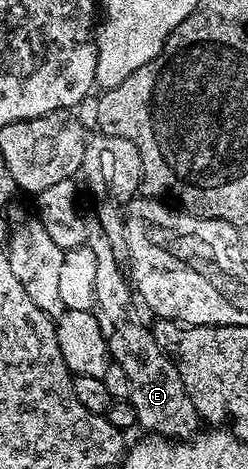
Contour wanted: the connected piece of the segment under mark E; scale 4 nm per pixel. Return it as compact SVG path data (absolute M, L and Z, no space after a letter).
M97 233L92 236L91 246L95 253L93 316L99 321L99 329L105 338L112 362L118 363L123 373L127 373L128 400L135 409L138 424L149 430L146 432L162 439L174 441L192 439L199 431L197 427L199 416L183 385L183 377L179 377L177 364L155 341L147 323L145 327L144 321L137 316L138 304L135 302L134 288L123 274L123 268L115 261L115 249L111 249L111 241L107 241L105 235Z

